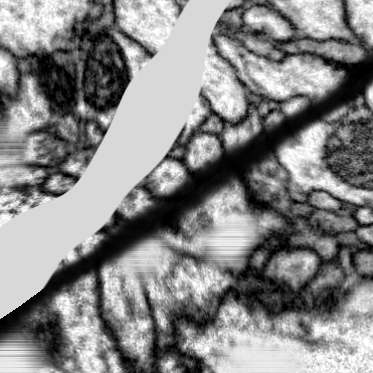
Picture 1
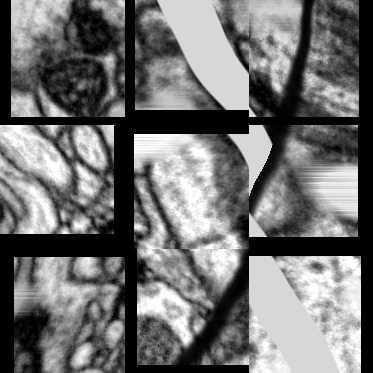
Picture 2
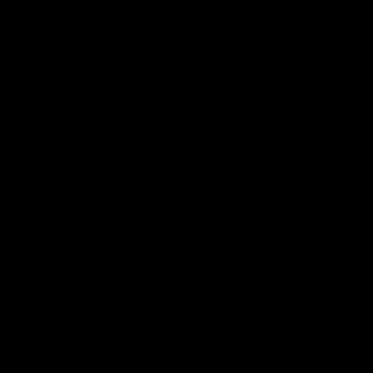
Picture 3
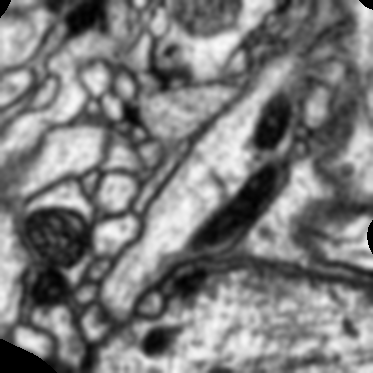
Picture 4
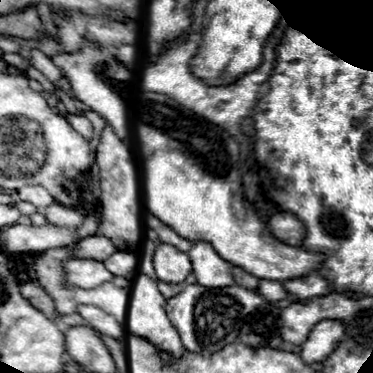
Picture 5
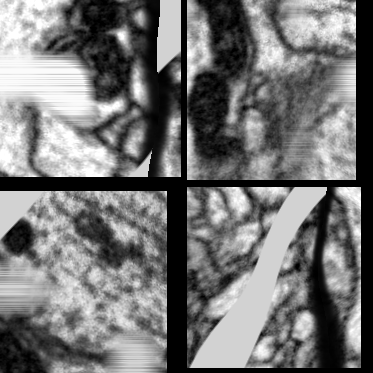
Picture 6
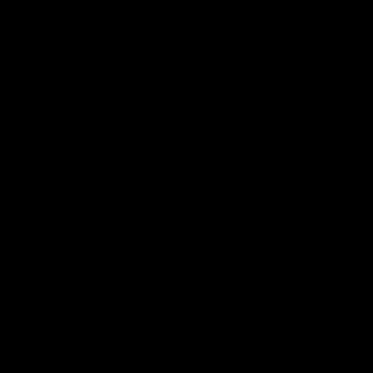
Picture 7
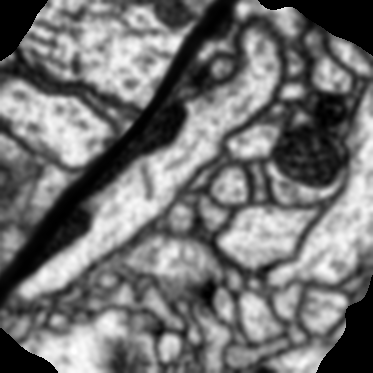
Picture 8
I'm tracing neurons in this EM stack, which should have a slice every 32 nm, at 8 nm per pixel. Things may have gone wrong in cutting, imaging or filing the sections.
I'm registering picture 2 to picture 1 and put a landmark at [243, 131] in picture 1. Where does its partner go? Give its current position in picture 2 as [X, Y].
[80, 186]

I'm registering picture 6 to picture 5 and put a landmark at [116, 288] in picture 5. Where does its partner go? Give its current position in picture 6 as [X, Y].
[252, 209]

